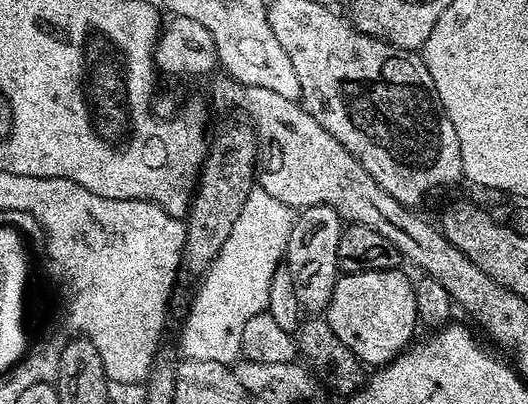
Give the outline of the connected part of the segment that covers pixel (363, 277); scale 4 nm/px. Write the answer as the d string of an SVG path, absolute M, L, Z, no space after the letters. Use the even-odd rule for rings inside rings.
M403 269L340 274L333 285L333 297L325 318L337 341L341 341L341 345L345 345L360 363L371 369L384 367L406 351L416 338L415 327L419 318L412 280L407 280Z

